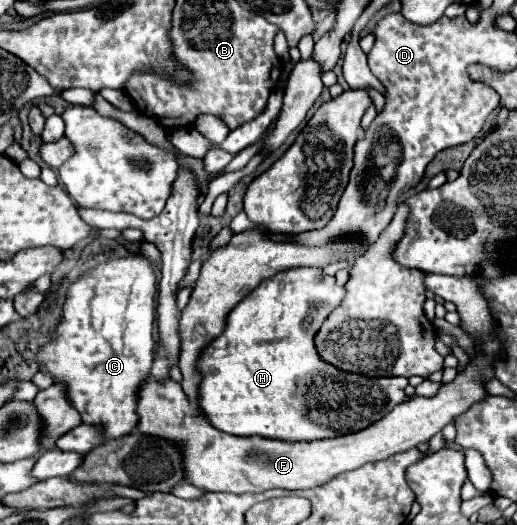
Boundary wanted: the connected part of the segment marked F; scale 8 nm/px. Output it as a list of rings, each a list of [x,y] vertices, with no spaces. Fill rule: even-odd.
[[[487,264],[481,274],[473,278],[461,278],[461,280],[449,276],[437,276],[437,274],[423,274],[425,276],[423,284],[427,290],[439,294],[443,300],[451,300],[457,306],[463,330],[473,340],[479,340],[477,350],[483,350],[483,354],[477,352],[475,358],[465,368],[465,372],[457,374],[457,380],[453,384],[447,386],[443,384],[433,398],[413,396],[409,402],[397,404],[383,420],[371,424],[361,432],[329,438],[329,440],[313,440],[313,442],[281,442],[281,440],[267,440],[259,436],[251,436],[251,438],[231,436],[207,424],[207,418],[199,414],[195,404],[185,396],[183,388],[177,382],[167,380],[159,384],[153,378],[149,378],[139,392],[141,420],[137,430],[143,432],[145,436],[165,438],[179,448],[183,456],[183,468],[185,468],[183,482],[193,484],[203,492],[231,492],[231,494],[265,492],[269,488],[287,488],[287,490],[315,488],[339,476],[341,472],[357,470],[367,462],[385,460],[397,452],[415,448],[417,444],[427,442],[433,434],[441,432],[445,424],[453,422],[457,416],[467,412],[467,408],[473,402],[479,402],[487,396],[483,382],[493,376],[491,360],[501,348],[499,342],[491,338],[493,318],[489,314],[489,306],[479,288],[481,286],[479,280],[485,276],[495,276],[497,272],[499,268],[495,268],[495,264]]]

